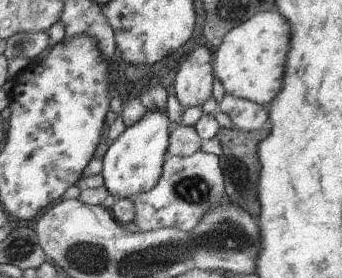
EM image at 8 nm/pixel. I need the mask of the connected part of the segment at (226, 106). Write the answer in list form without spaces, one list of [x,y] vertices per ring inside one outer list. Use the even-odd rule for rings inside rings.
[[[224,93],[218,110],[225,113],[231,119],[231,123],[235,125],[241,132],[251,132],[261,129],[263,123],[267,121],[267,107],[257,104],[249,99],[235,97]]]

